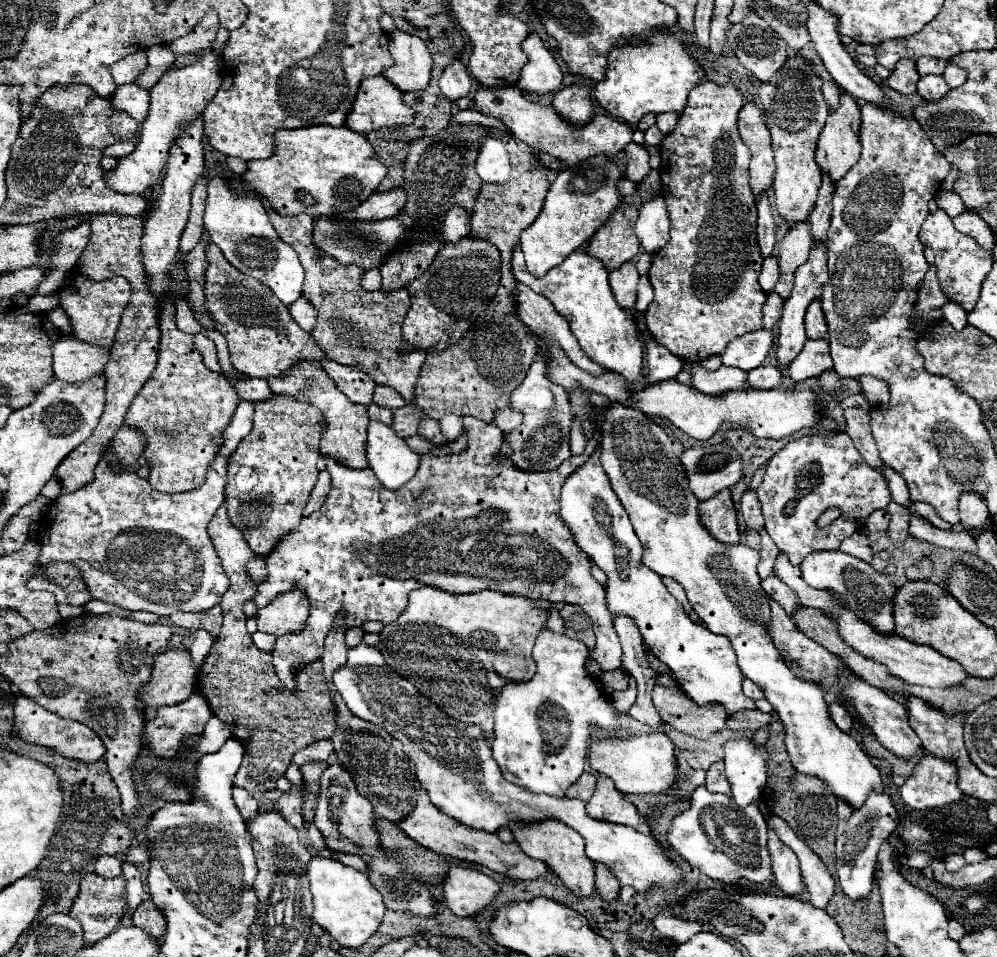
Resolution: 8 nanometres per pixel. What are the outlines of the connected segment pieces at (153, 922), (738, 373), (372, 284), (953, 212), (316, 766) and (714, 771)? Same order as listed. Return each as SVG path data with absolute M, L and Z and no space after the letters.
M142 901L140 907L136 909L136 913L132 915L132 923L140 925L142 929L148 929L148 933L152 933L152 937L156 937L156 941L162 939L164 935L164 913L160 913L160 909L156 909L156 905L152 905L152 901Z
M692 363L692 373L694 373L694 387L710 397L720 397L728 391L748 389L748 373L742 369L722 365L718 371L710 373L704 371L698 363Z
M373 268L364 274L362 279L362 287L366 291L376 291L381 288L381 274L379 268Z
M938 191L938 195L936 195L936 203L938 203L938 207L942 207L950 217L956 217L956 215L968 211L968 207L962 205L962 199L960 199L958 193Z
M311 761L308 765L304 765L300 771L302 771L302 777L304 777L304 783L308 785L308 791L319 794L320 793L320 773L328 767L326 761Z
M716 761L706 771L706 789L712 793L724 793L730 795L730 781L724 771L724 761Z

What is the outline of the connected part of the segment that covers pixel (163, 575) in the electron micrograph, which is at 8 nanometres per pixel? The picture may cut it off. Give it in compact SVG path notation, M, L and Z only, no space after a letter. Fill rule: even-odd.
M242 401L236 407L236 413L232 415L228 429L224 431L222 447L216 455L214 465L208 469L204 485L190 493L176 493L176 495L164 495L154 491L148 485L148 479L142 479L134 471L132 465L138 463L138 457L144 451L142 449L144 439L138 431L134 433L132 429L122 425L110 449L122 461L120 471L112 471L110 461L102 457L96 467L94 481L74 493L66 493L58 497L50 505L46 515L40 519L38 539L42 551L38 557L38 565L46 565L54 561L66 561L76 565L80 569L82 581L88 587L92 599L104 601L108 605L118 605L126 611L144 609L164 617L174 611L206 611L218 605L230 581L224 575L222 561L206 531L208 531L208 521L212 521L214 517L214 511L224 503L224 479L226 479L228 461L236 451L236 445L240 445L240 441L252 431L252 417L254 417L254 403Z

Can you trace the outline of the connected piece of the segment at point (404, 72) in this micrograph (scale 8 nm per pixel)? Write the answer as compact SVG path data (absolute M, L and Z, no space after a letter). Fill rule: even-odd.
M394 31L390 33L390 53L396 61L392 69L388 69L384 75L388 81L392 81L400 91L420 91L430 81L432 71L432 57L420 41L420 37Z

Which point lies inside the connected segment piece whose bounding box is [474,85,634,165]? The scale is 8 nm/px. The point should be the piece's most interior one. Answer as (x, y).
(541, 127)

